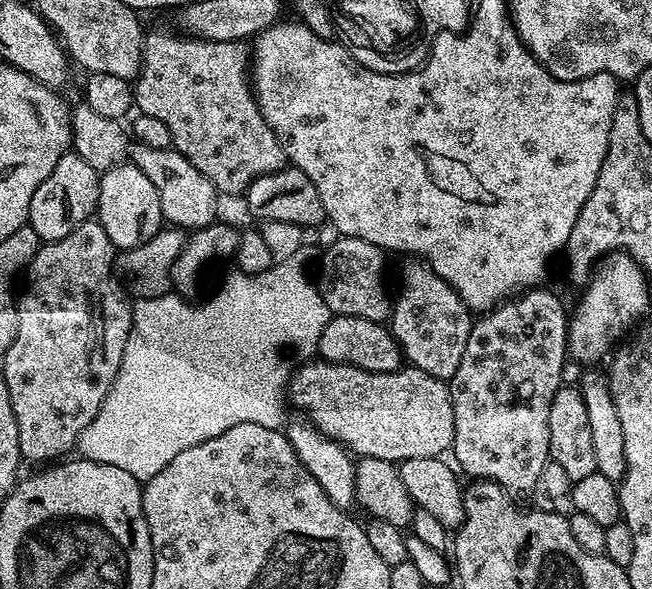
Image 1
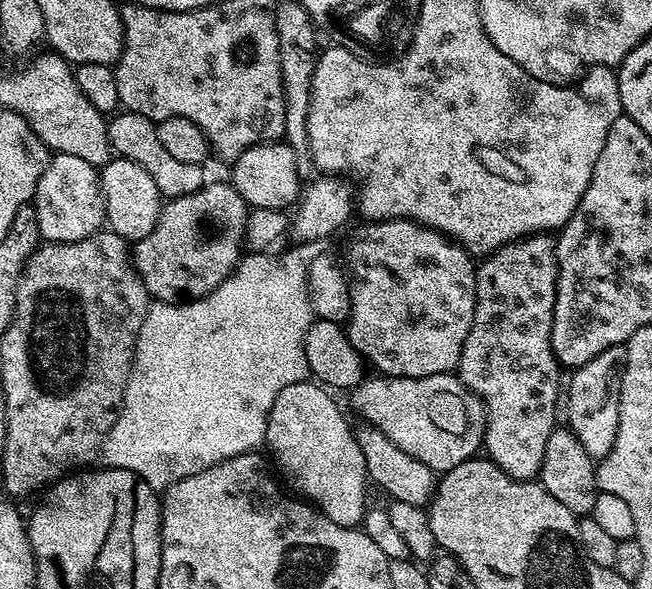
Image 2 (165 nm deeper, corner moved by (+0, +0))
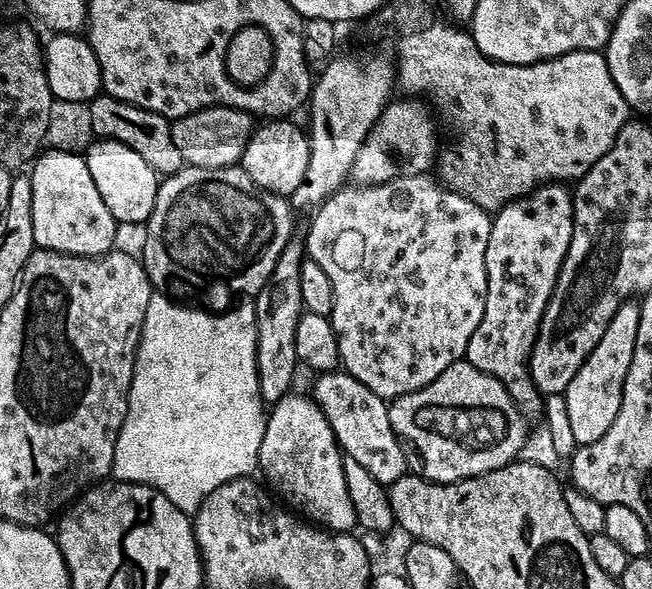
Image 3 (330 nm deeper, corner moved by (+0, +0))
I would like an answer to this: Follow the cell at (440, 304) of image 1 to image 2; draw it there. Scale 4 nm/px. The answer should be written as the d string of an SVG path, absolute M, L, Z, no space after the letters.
M374 220L361 223L361 228L348 240L348 249L344 252L343 263L346 265L348 289L350 290L350 314L346 321L346 331L350 342L360 357L369 365L372 364L382 376L405 376L406 378L422 378L443 372L452 374L460 367L462 346L466 346L466 334L470 334L470 326L474 322L474 306L476 305L476 264L473 257L465 250L464 245L457 244L451 236L428 228L413 220Z

